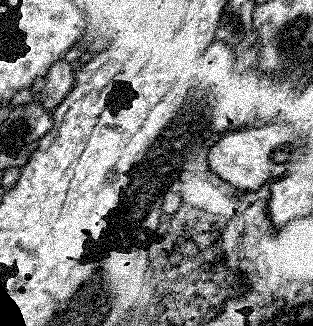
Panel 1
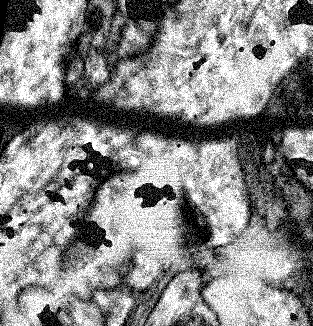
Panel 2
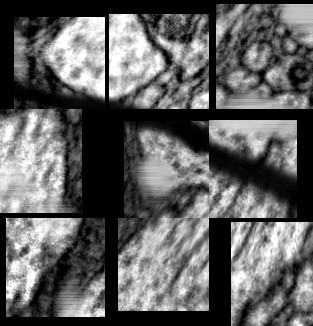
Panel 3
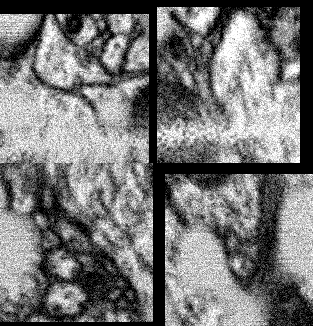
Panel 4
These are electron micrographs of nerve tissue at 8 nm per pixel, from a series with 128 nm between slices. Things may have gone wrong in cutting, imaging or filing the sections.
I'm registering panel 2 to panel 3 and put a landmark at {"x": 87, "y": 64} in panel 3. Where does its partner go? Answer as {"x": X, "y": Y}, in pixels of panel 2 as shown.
{"x": 264, "y": 320}

